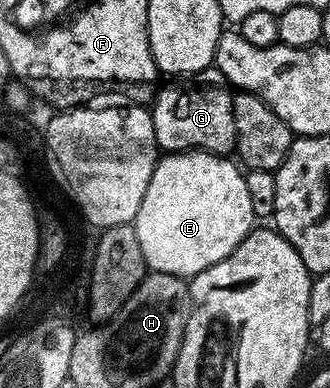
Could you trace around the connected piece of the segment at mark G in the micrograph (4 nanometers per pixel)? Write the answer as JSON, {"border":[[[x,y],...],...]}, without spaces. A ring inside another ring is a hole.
{"border":[[[216,68],[199,70],[170,82],[173,83],[163,87],[151,105],[158,147],[165,152],[198,148],[213,154],[228,155],[236,147],[237,137],[233,115],[234,91],[223,72]]]}

